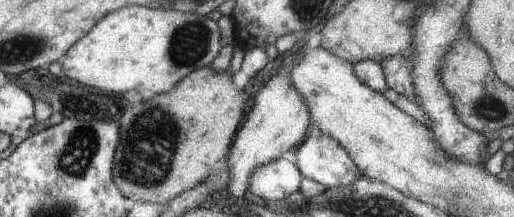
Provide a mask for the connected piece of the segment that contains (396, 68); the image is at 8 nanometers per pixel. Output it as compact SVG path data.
M392 55L391 57L384 57L379 65L384 71L387 88L394 89L396 93L400 93L400 95L416 102L409 60L402 57L402 55Z

